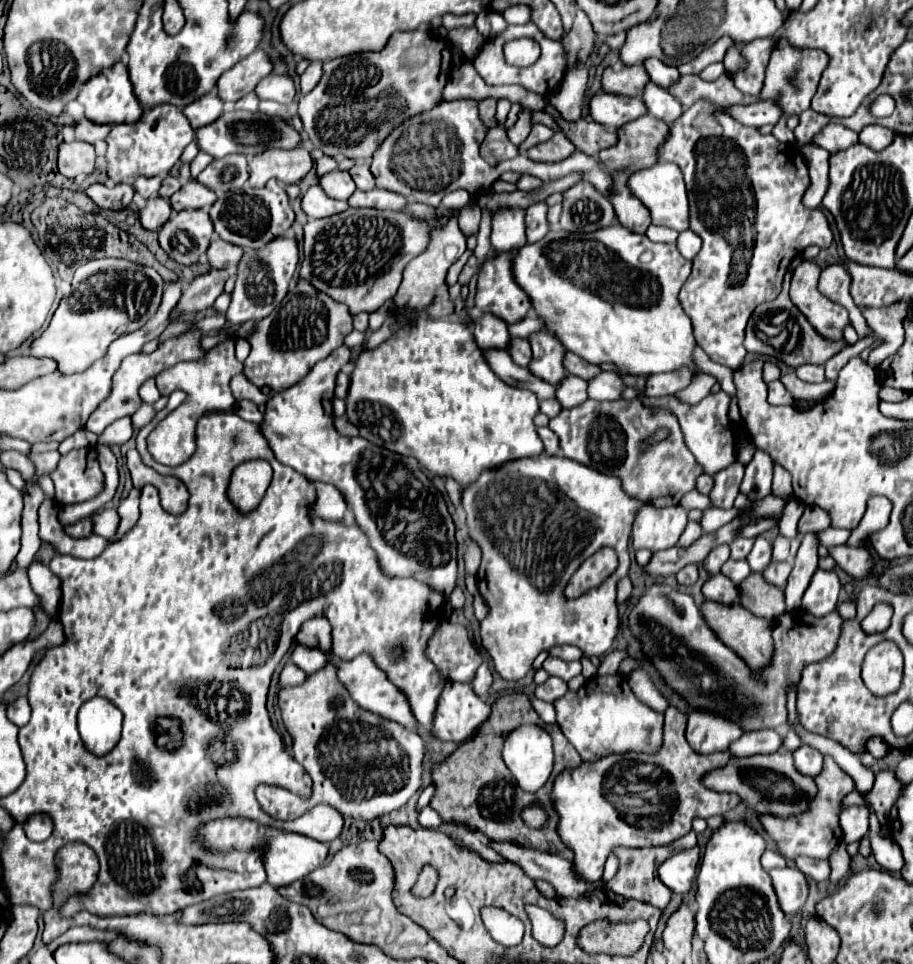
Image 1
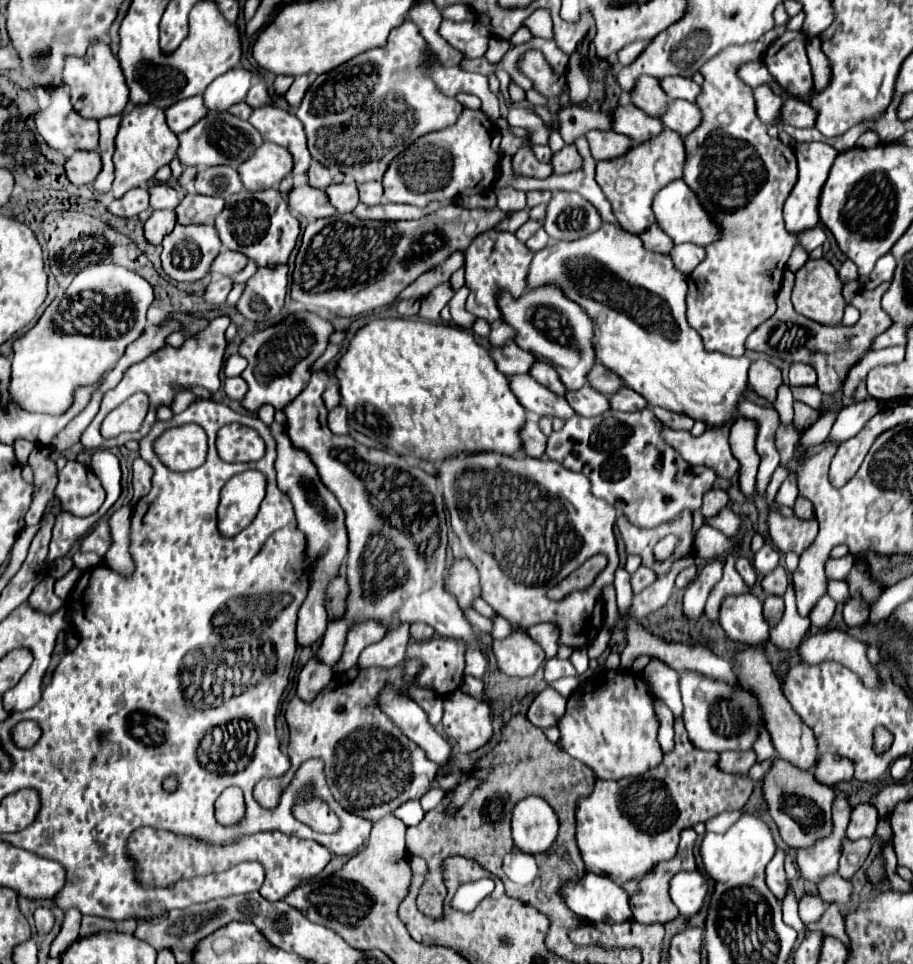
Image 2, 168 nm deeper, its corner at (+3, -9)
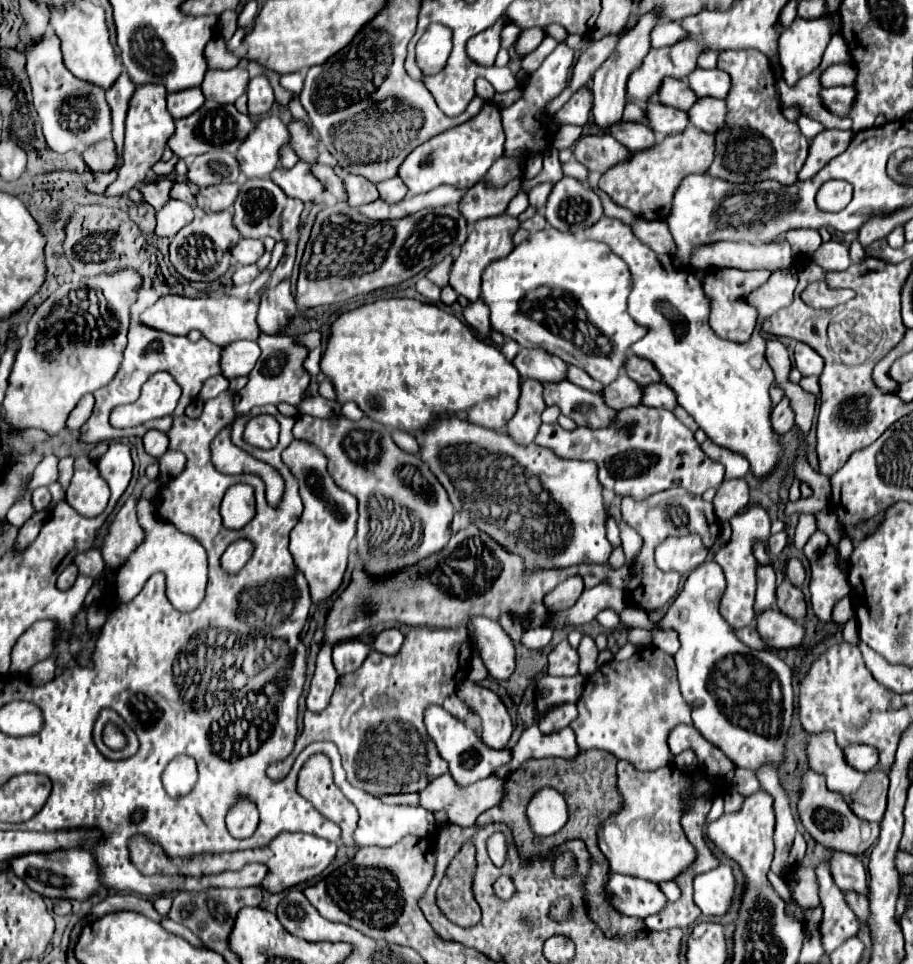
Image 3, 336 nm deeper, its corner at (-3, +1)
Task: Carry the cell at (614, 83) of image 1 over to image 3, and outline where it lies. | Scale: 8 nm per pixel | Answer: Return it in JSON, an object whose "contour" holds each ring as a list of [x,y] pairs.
{"contour":[[[664,79],[658,91],[658,99],[660,103],[680,111],[688,111],[698,101],[696,93],[692,93],[690,85],[684,79]]]}

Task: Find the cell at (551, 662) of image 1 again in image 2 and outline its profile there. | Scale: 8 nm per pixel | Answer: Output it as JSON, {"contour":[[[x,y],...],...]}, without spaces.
{"contour":[[[554,657],[554,659],[546,661],[546,665],[544,665],[544,679],[548,683],[552,683],[560,677],[570,677],[570,675],[576,675],[576,669],[572,667],[570,661],[562,661],[562,659]]]}

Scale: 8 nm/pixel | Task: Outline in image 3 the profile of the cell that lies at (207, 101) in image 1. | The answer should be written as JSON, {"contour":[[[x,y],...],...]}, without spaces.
{"contour":[[[192,87],[192,89],[168,93],[168,111],[170,111],[170,115],[174,119],[188,117],[196,109],[200,109],[202,103],[204,103],[204,95],[202,95],[200,87]]]}

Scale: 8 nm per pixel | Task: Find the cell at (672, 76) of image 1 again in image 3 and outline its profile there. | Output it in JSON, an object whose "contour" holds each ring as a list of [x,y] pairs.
{"contour":[[[700,67],[688,75],[688,83],[698,97],[714,97],[714,99],[726,99],[728,89],[732,87],[732,79],[728,77],[728,73],[720,69],[706,71]]]}

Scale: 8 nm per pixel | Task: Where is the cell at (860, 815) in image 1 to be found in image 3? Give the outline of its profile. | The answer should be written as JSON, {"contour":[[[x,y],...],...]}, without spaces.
{"contour":[[[820,733],[820,735],[810,735],[806,755],[810,759],[810,769],[826,777],[828,789],[840,793],[846,803],[850,805],[852,811],[864,821],[880,821],[886,811],[886,793],[888,793],[888,775],[884,769],[874,769],[874,771],[856,771],[848,765],[844,759],[844,751],[836,745],[832,733]]]}

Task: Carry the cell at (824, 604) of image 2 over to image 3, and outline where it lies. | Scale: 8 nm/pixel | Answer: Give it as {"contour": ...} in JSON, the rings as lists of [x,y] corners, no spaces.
{"contour":[[[850,597],[840,599],[840,601],[836,603],[836,607],[834,607],[834,621],[840,623],[840,625],[844,625],[844,623],[846,623],[848,619],[852,619],[852,617],[854,617],[852,599],[850,599]]]}

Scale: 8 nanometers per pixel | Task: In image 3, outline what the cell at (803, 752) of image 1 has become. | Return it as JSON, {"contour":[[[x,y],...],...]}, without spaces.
{"contour":[[[850,745],[844,749],[846,761],[858,771],[872,771],[878,765],[878,749],[870,745]]]}

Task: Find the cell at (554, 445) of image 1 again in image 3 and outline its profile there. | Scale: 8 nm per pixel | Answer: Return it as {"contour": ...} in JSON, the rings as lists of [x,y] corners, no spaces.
{"contour":[[[526,379],[522,381],[522,395],[518,399],[518,411],[508,421],[506,433],[520,445],[528,445],[534,441],[538,427],[540,427],[540,415],[546,409],[546,403],[542,399],[542,383]]]}

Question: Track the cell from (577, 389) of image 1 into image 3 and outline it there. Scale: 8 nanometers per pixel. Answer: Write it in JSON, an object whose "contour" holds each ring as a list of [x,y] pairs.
{"contour":[[[622,371],[612,385],[606,385],[602,395],[604,395],[604,401],[618,411],[626,407],[636,407],[642,403],[642,387],[636,381],[628,379],[626,371]]]}

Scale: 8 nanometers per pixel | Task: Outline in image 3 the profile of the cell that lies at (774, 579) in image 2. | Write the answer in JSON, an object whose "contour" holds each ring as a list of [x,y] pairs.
{"contour":[[[792,557],[792,559],[788,561],[786,573],[788,573],[788,579],[790,579],[796,587],[802,587],[802,583],[806,581],[806,569],[804,569],[802,561],[796,559],[796,557]]]}

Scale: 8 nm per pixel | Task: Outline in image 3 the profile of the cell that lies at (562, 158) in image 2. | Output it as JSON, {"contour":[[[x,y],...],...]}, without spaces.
{"contour":[[[604,133],[604,135],[580,137],[578,143],[574,145],[574,157],[582,165],[586,165],[588,171],[604,173],[610,167],[628,161],[632,153],[624,145],[620,145],[616,139]]]}

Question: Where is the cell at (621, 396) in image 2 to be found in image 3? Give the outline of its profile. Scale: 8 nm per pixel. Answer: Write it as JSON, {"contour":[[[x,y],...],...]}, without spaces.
{"contour":[[[652,383],[652,385],[644,387],[642,403],[648,407],[660,407],[660,409],[668,409],[668,411],[674,411],[674,407],[678,405],[676,393],[666,383]]]}

